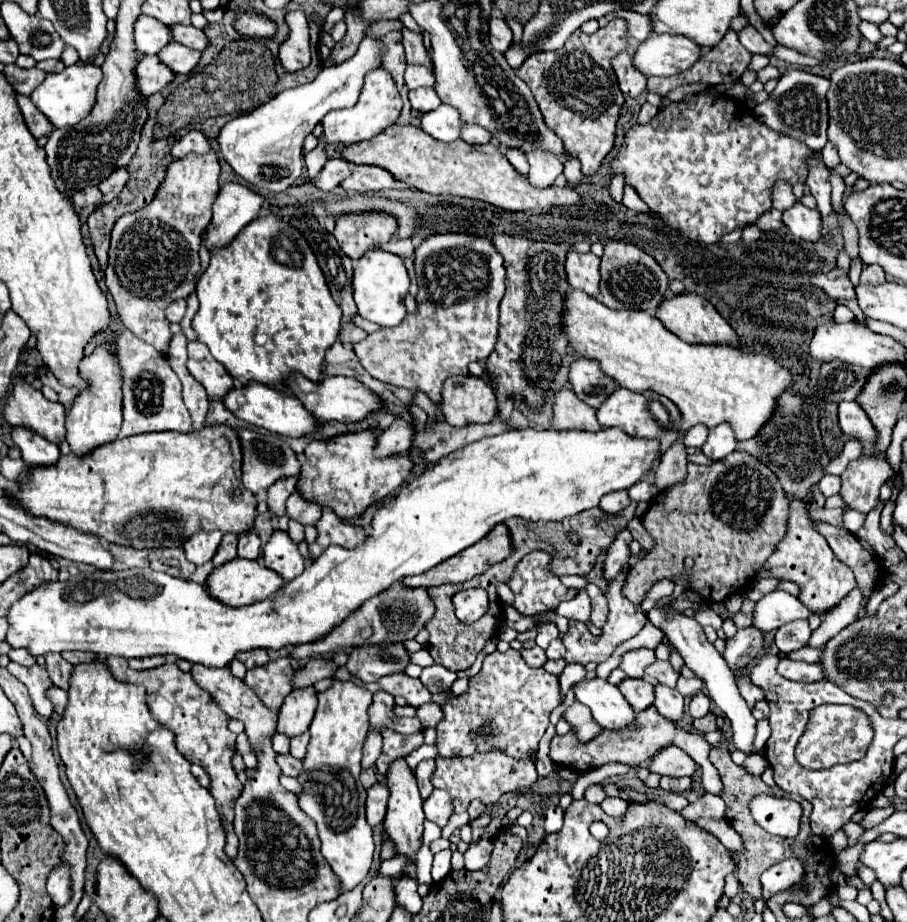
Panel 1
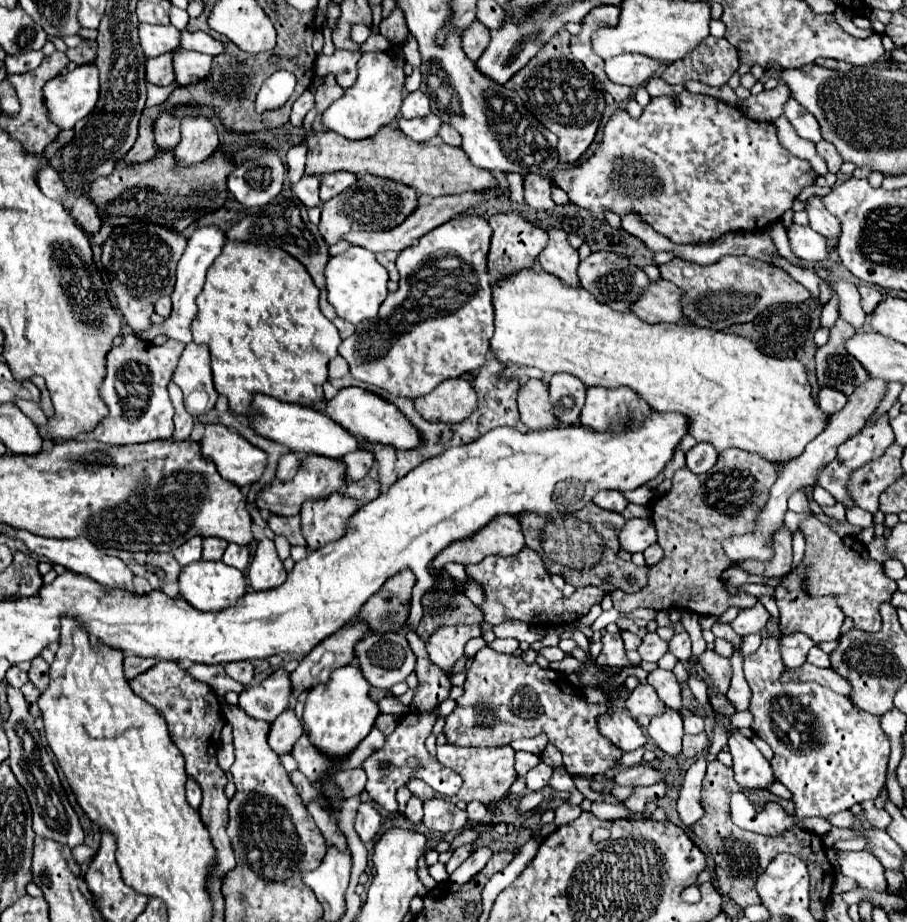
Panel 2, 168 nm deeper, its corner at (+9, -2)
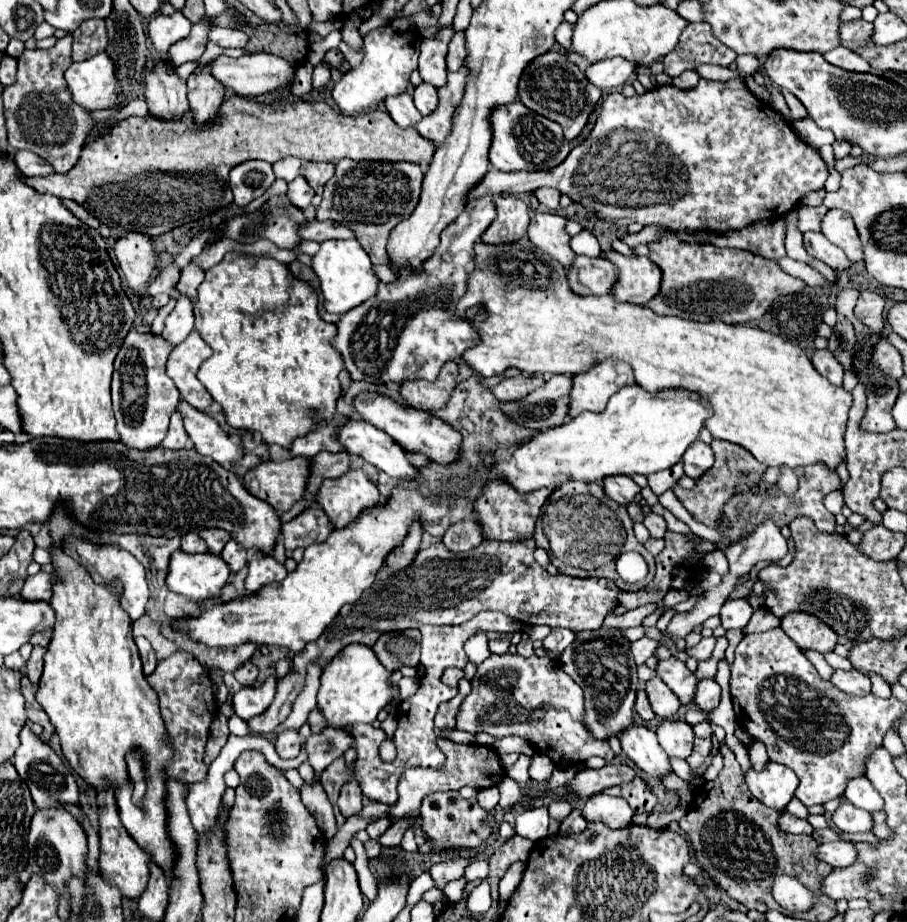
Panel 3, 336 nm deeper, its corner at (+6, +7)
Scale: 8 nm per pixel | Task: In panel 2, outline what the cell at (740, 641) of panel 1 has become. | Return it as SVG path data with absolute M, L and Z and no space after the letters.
M705 651L699 657L699 663L705 667L705 673L709 675L709 683L713 683L713 691L727 693L729 681L731 681L729 659L719 657L715 651Z

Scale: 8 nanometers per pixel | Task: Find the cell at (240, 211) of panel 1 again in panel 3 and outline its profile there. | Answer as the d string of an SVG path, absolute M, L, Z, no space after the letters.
M180 294L174 310L166 318L166 328L162 336L172 342L180 344L192 330L194 330L194 310L192 310L192 300L186 294Z

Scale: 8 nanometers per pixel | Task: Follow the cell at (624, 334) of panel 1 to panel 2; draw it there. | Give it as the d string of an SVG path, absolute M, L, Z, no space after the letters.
M521 269L517 273L513 273L511 277L499 279L493 283L493 309L495 309L495 335L491 337L489 345L491 351L495 353L495 359L501 363L513 363L513 365L527 365L527 367L537 367L547 375L555 375L555 373L571 373L577 379L581 379L587 387L591 385L603 385L603 387L631 387L633 391L637 391L653 409L657 411L679 411L683 415L689 417L691 427L689 427L689 435L693 435L697 439L697 443L705 441L711 443L717 451L725 451L729 447L737 447L749 453L759 455L765 461L771 463L787 463L791 459L795 459L797 455L801 455L801 451L805 449L805 445L815 439L823 429L825 423L829 421L829 415L825 415L813 395L811 395L811 385L807 381L807 369L797 361L797 359L775 359L765 355L763 351L759 351L759 347L741 337L741 335L733 335L733 333L723 333L723 331L713 331L713 329L701 329L695 325L665 325L665 323L657 323L657 325L649 325L645 321L641 321L639 317L635 317L631 311L627 313L617 313L611 307L605 307L605 303L597 303L597 299L593 299L593 295L589 295L589 291L585 291L583 287L567 287L563 285L557 277L541 271L541 269Z

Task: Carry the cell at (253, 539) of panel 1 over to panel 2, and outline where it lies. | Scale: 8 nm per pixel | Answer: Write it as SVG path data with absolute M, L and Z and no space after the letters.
M229 545L225 549L225 555L223 555L221 561L231 565L231 567L235 567L235 569L239 569L239 571L243 571L247 567L247 563L249 563L249 551L247 551L247 547Z

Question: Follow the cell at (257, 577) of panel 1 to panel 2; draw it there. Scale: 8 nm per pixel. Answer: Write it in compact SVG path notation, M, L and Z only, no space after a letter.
M197 561L181 569L179 593L195 609L221 611L235 605L237 599L245 595L245 577L241 571L225 565L223 561Z

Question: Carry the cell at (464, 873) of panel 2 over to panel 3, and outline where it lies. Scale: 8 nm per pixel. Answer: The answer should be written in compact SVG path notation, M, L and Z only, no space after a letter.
M474 860L474 862L470 862L466 866L462 878L466 878L466 880L472 882L472 880L484 880L486 874L488 874L488 862L486 860Z

